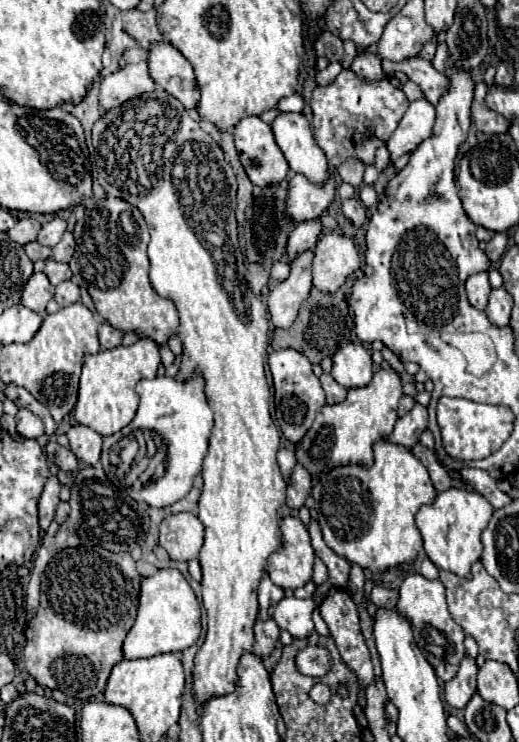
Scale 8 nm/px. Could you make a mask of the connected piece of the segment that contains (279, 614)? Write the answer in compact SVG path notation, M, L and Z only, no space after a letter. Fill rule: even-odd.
M295 596L283 598L275 606L273 620L281 630L287 630L293 638L309 638L315 632L311 614L315 610L315 600L299 600Z

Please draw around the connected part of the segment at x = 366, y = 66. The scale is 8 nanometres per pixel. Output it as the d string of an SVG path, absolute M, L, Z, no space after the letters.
M365 52L357 54L357 58L351 64L351 70L359 78L365 78L365 80L375 80L377 82L377 80L385 78L385 72L381 68L381 62L377 60L375 54L365 54Z

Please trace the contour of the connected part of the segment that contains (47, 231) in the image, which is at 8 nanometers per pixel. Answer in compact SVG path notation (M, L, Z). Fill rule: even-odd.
M57 216L57 218L53 218L51 222L47 222L47 224L41 228L41 232L39 232L39 236L37 236L37 242L43 244L43 246L53 248L53 246L61 240L65 228L67 228L67 222Z

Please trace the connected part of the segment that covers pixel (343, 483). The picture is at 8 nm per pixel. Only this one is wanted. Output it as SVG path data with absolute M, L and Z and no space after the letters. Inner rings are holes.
M383 440L373 446L373 454L375 454L375 464L371 468L351 464L351 466L333 468L329 474L321 476L321 480L313 484L311 496L315 498L315 510L327 546L335 554L347 558L351 564L359 564L361 568L373 574L381 574L389 568L415 562L415 558L423 550L423 540L415 526L415 514L421 506L433 502L437 492L431 484L429 472L413 456L409 448L389 444L387 440Z

